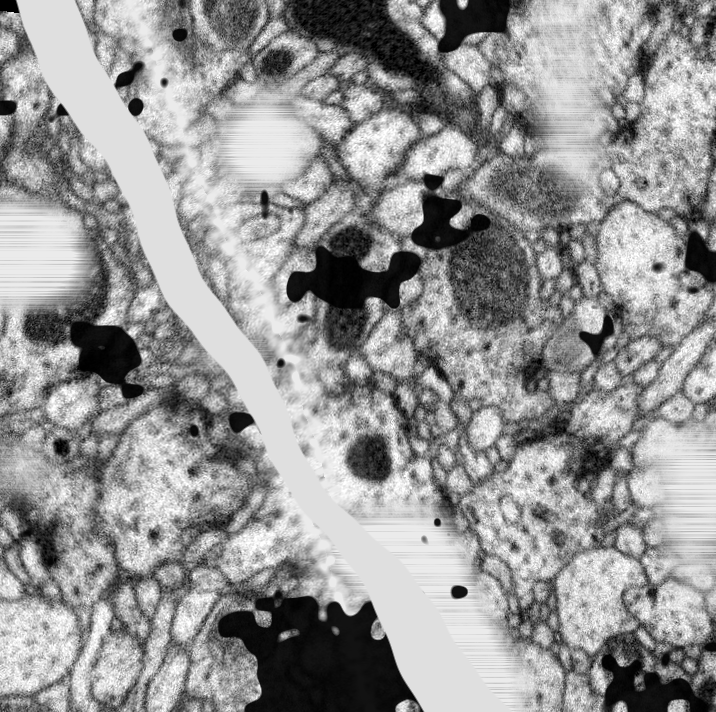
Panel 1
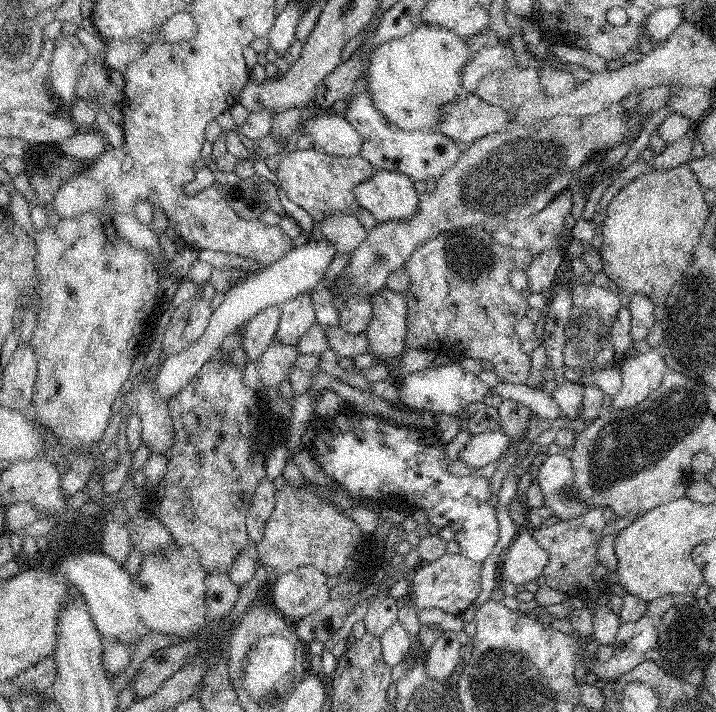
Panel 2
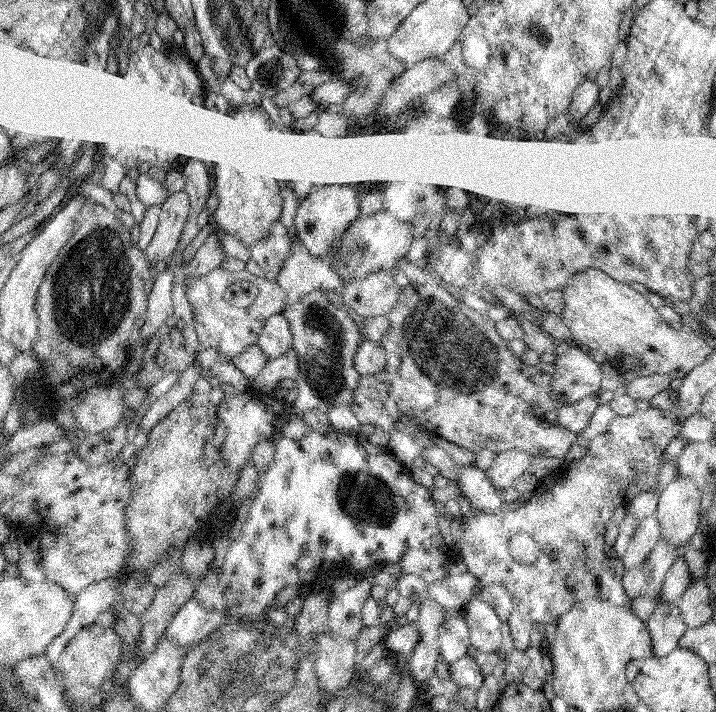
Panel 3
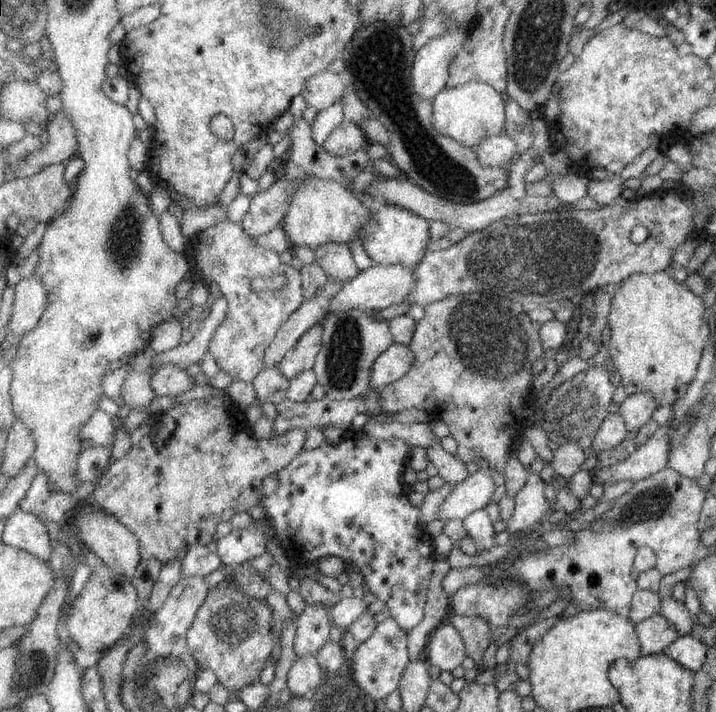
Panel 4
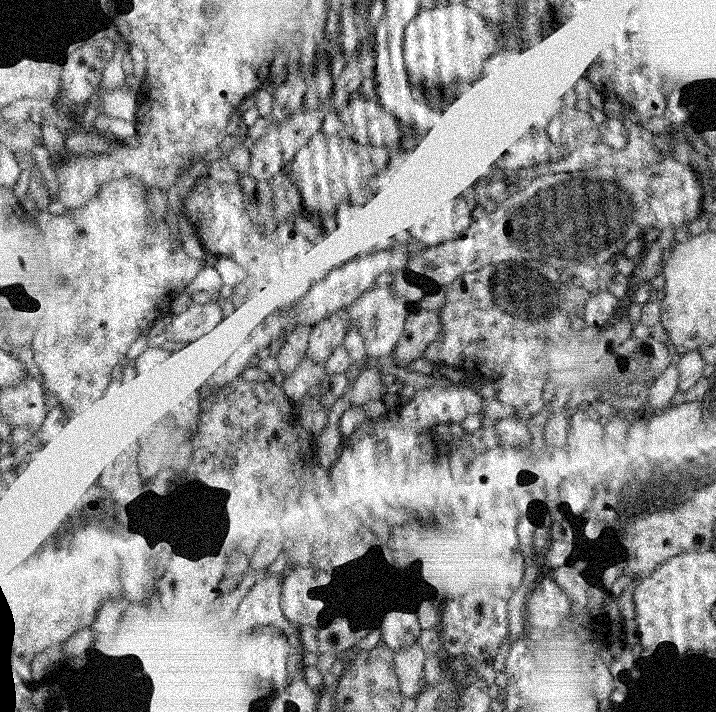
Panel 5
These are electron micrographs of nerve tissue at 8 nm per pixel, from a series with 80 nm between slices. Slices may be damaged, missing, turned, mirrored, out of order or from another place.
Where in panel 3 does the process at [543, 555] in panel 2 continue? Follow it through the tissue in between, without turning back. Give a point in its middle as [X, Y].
[483, 623]

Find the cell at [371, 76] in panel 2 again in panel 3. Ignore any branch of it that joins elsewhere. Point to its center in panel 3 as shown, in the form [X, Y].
[434, 26]

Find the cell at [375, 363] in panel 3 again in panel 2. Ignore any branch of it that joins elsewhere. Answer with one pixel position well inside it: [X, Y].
[391, 310]

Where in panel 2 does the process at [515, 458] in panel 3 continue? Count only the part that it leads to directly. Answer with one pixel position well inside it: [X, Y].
[487, 448]

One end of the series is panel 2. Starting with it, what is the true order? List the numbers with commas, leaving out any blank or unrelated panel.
2, 5, 4, 1, 3

